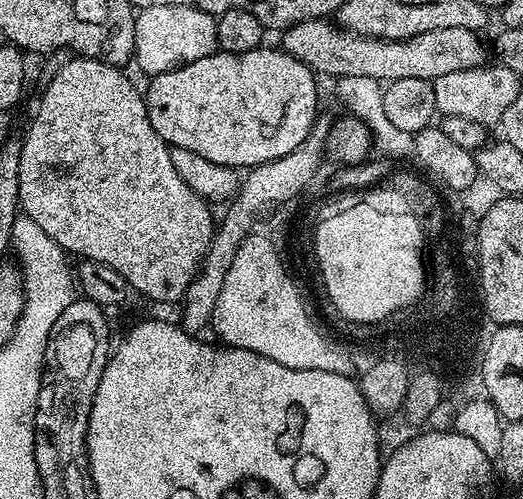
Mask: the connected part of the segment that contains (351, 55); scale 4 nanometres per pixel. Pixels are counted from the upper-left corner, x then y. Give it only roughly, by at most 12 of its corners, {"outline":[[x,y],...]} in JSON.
{"outline":[[324,18],[282,32],[321,77],[435,82],[485,63],[462,26],[376,40]]}

